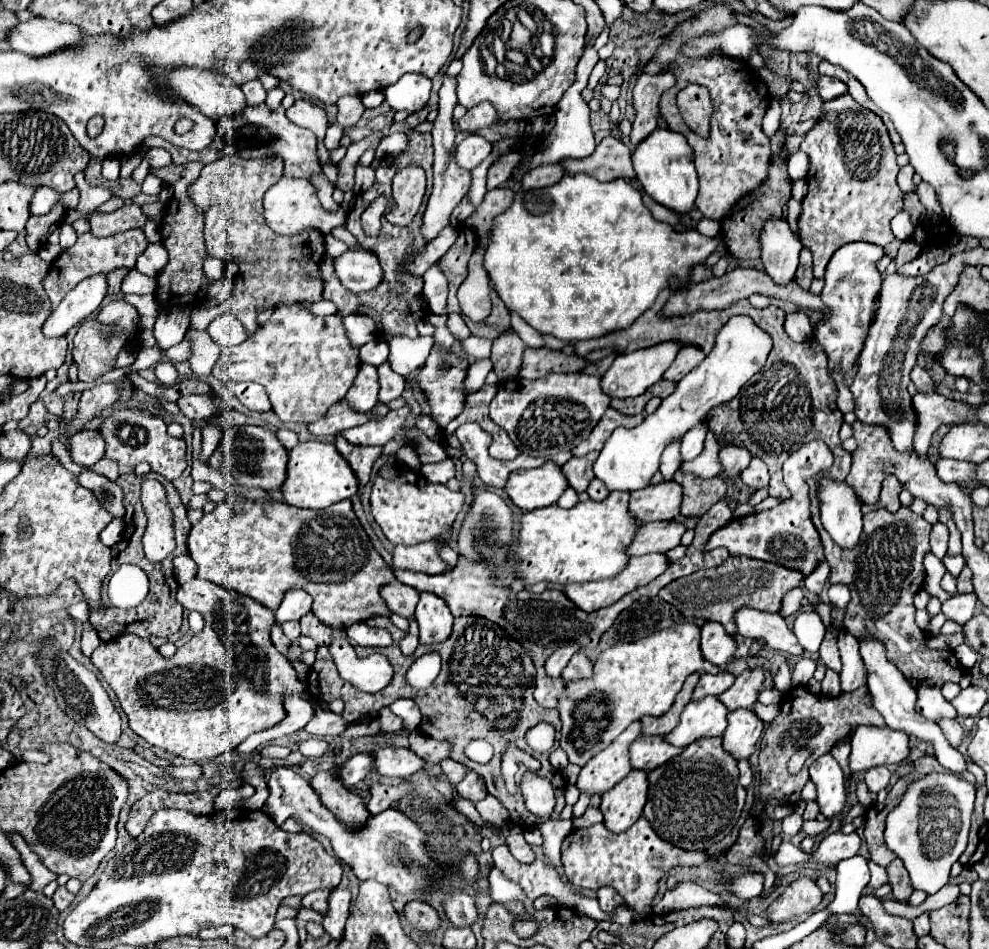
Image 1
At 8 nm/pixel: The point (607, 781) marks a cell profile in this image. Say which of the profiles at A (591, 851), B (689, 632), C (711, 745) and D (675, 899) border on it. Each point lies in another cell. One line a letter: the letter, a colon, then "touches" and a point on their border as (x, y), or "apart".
A: apart
B: touches (612, 741)
C: apart
D: apart

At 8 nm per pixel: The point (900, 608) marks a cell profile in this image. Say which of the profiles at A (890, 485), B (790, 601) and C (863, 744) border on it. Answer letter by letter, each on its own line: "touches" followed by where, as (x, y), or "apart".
A: touches (888, 509)
B: apart
C: apart

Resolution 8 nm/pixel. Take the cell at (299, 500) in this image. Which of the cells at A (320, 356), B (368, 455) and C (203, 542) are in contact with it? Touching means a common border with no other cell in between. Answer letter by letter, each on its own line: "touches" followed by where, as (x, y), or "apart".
A: apart
B: touches (347, 463)
C: touches (314, 509)

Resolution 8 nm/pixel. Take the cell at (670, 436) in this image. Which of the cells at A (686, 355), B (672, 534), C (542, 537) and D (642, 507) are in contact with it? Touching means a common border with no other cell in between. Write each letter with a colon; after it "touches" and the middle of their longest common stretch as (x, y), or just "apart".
A: touches (692, 369)
B: apart
C: touches (620, 490)
D: touches (640, 488)

